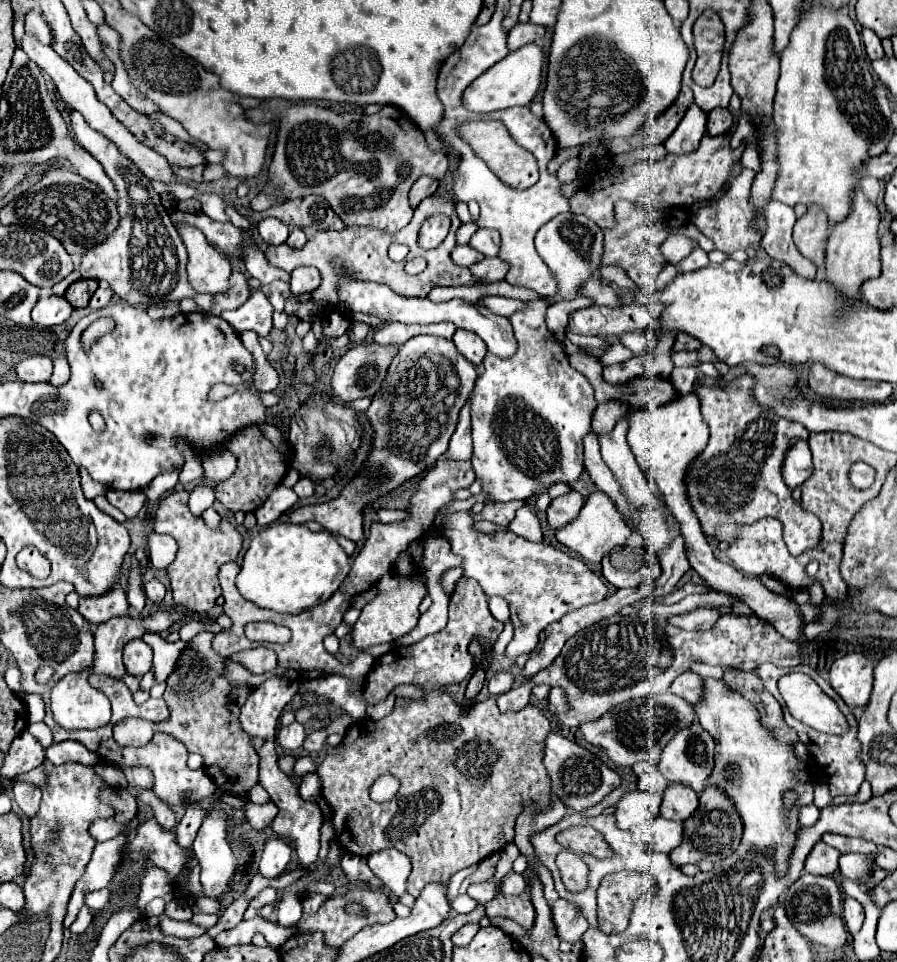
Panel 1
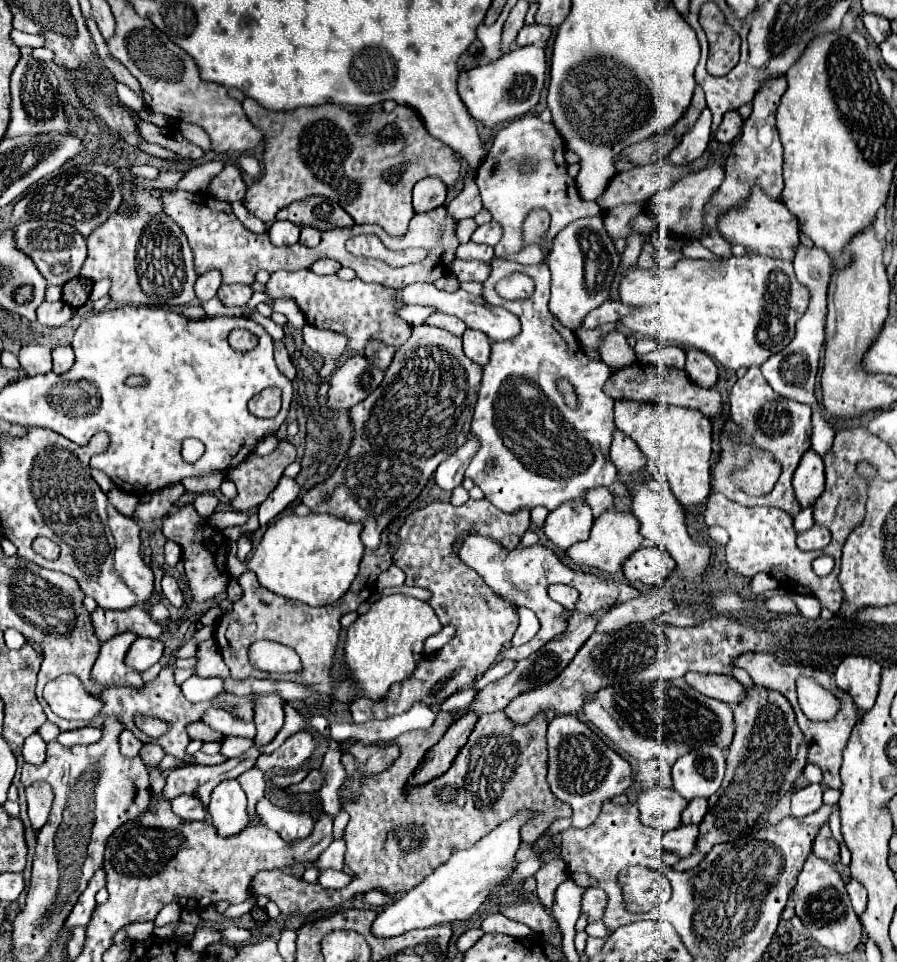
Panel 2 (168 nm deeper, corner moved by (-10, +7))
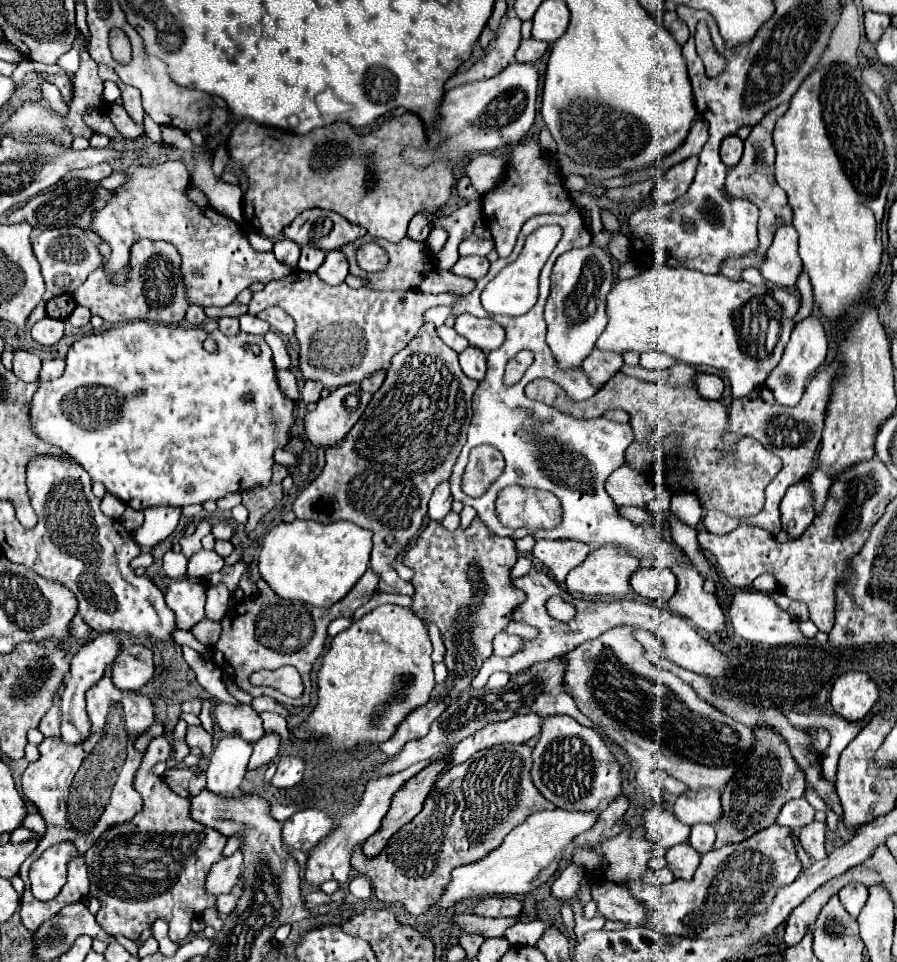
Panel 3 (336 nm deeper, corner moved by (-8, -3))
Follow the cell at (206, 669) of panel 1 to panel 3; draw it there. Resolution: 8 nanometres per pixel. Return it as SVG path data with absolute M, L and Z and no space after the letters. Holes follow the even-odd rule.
M188 726L186 744L190 748L198 748L202 752L202 756L210 756L214 750L212 734L208 734L204 728L196 728L196 726Z

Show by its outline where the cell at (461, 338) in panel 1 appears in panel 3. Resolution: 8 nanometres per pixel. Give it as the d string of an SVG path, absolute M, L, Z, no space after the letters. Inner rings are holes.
M468 346L460 352L460 366L468 378L480 382L486 376L486 354L476 346Z

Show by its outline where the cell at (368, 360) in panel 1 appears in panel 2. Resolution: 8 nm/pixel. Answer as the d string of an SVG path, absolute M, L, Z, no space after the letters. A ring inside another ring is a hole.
M352 356L336 368L330 378L330 390L326 396L326 406L332 412L350 410L354 404L362 402L374 388L380 386L384 372L372 366L364 356Z

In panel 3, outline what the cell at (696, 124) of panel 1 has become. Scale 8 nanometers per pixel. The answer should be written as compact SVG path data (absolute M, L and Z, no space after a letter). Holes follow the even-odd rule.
M690 156L690 158L682 160L680 164L672 166L664 174L664 180L654 186L652 200L654 202L674 202L692 184L696 168L698 168L698 156Z

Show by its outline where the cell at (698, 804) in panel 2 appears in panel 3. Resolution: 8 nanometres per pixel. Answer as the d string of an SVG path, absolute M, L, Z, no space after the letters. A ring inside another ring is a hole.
M694 824L692 826L692 832L690 832L690 844L694 850L698 850L700 854L712 850L712 844L714 844L714 828L710 824Z

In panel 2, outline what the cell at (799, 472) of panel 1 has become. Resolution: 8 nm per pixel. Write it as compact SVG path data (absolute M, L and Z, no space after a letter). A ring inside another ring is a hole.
M808 450L792 478L794 494L800 504L800 508L810 508L818 500L818 496L824 492L824 462L822 458Z

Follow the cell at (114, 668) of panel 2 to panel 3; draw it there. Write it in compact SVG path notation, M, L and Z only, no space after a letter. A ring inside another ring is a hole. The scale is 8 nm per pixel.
M106 672L100 682L96 682L86 692L86 710L92 722L92 738L80 746L64 746L60 738L46 738L38 746L40 760L30 764L22 774L24 798L38 808L46 822L46 834L38 842L38 848L20 866L20 878L26 884L20 916L22 924L30 932L38 930L46 920L54 918L66 904L72 904L88 894L90 878L84 860L86 850L98 842L104 830L132 820L134 814L142 810L142 798L132 786L134 770L142 762L142 754L134 750L134 740L154 722L152 700L140 692L116 688L112 684L110 672ZM68 840L74 842L78 852L78 856L68 862L68 880L54 900L40 902L30 892L30 866L42 856L44 850Z

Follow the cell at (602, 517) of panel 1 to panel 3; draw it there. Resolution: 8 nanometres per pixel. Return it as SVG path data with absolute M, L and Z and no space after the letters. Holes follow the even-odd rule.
M604 544L598 550L592 550L588 554L588 558L572 568L566 576L566 588L570 594L584 594L584 596L614 596L614 598L624 598L630 594L630 576L638 570L640 560L632 554L628 554L628 550L622 550L616 544Z

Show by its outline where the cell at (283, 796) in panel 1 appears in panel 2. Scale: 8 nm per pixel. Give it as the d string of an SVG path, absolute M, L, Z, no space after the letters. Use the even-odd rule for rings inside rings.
M324 870L320 874L320 880L318 880L322 886L326 888L344 888L352 882L352 876L350 874L342 874L338 870Z

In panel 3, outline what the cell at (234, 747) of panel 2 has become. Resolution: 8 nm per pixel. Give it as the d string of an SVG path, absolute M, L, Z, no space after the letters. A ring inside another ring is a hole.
M240 736L222 738L210 756L210 766L206 770L206 788L216 796L238 800L242 794L240 782L246 774L250 754L252 744L244 742Z

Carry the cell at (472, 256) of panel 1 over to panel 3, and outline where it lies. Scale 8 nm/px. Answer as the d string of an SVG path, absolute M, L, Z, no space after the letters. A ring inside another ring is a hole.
M462 256L454 266L452 266L452 272L458 274L458 276L466 276L466 278L472 278L472 280L478 280L482 276L486 276L488 272L488 258L484 256Z

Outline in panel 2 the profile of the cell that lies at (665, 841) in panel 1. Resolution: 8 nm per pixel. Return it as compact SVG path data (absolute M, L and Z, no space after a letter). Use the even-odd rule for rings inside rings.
M682 824L676 830L664 832L662 846L666 852L674 852L680 858L688 858L694 848L696 848L696 838L698 838L698 826L696 824Z

